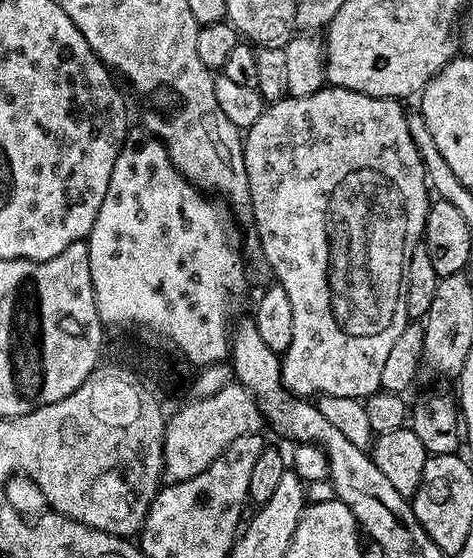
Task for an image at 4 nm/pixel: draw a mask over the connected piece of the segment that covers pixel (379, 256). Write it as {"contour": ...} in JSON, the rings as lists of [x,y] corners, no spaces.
{"contour":[[[326,86],[321,88],[315,94],[310,96],[290,96],[286,95],[283,100],[272,101],[266,107],[265,111],[259,114],[259,118],[255,118],[255,122],[244,133],[243,143],[245,146],[245,169],[247,170],[247,182],[251,190],[251,206],[253,207],[252,227],[257,227],[256,243],[261,245],[261,256],[263,260],[269,263],[269,268],[274,272],[276,283],[283,286],[283,290],[287,290],[287,298],[291,298],[291,315],[292,315],[292,333],[291,346],[287,346],[287,350],[281,356],[281,382],[285,385],[287,391],[293,393],[294,396],[302,398],[320,398],[323,396],[334,396],[335,398],[355,398],[364,401],[366,398],[373,396],[376,392],[381,391],[381,383],[379,378],[383,371],[383,365],[387,354],[391,351],[391,346],[395,346],[395,342],[399,339],[399,334],[403,334],[405,325],[410,323],[407,314],[407,294],[405,293],[405,271],[411,262],[411,254],[422,243],[425,234],[425,219],[429,213],[431,203],[431,189],[425,178],[425,167],[419,158],[419,150],[415,146],[415,142],[411,138],[411,130],[407,126],[406,109],[401,109],[402,105],[396,100],[384,100],[383,98],[375,98],[367,94],[359,94],[355,90],[347,90],[346,88],[335,88]]]}

